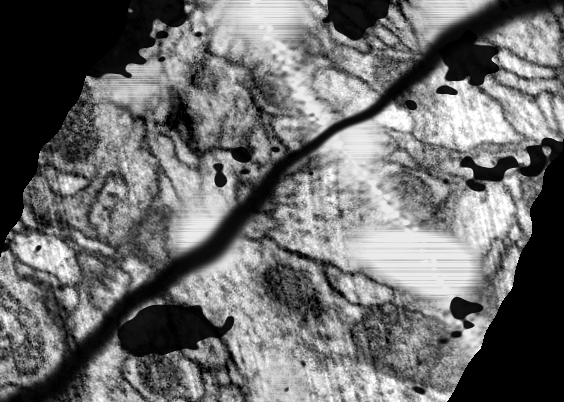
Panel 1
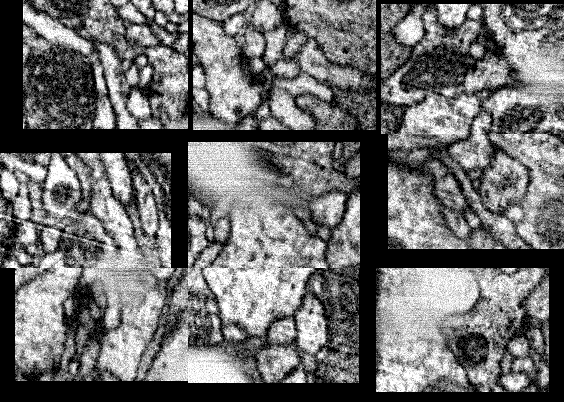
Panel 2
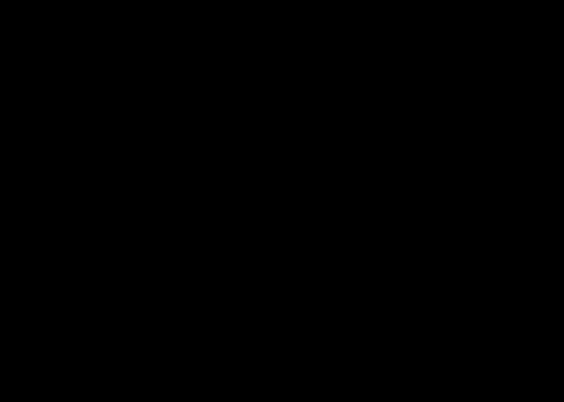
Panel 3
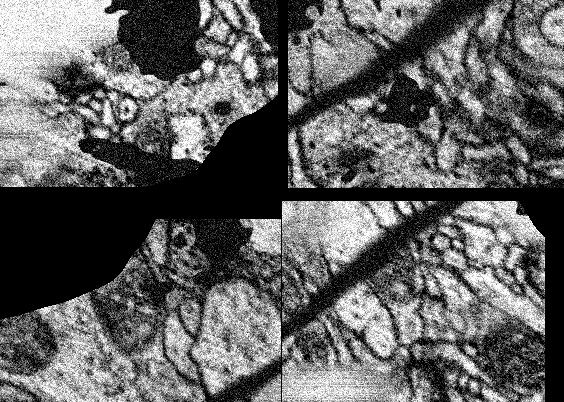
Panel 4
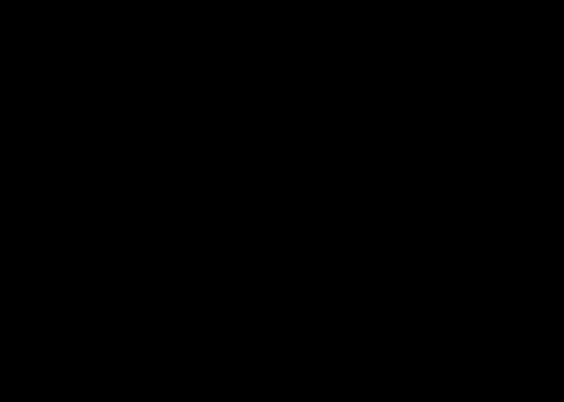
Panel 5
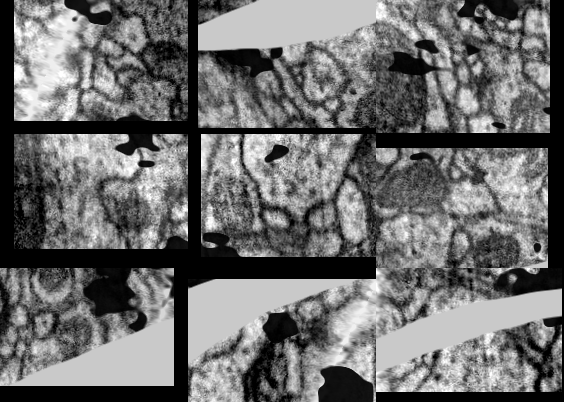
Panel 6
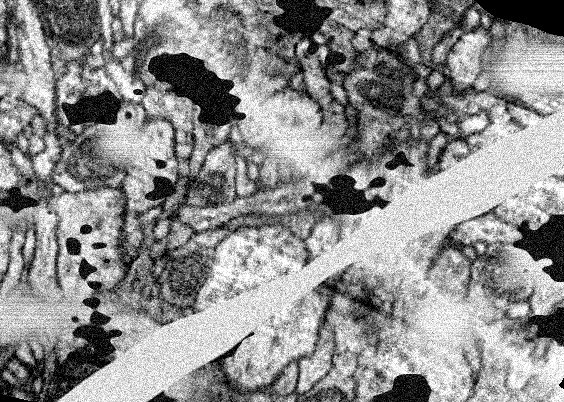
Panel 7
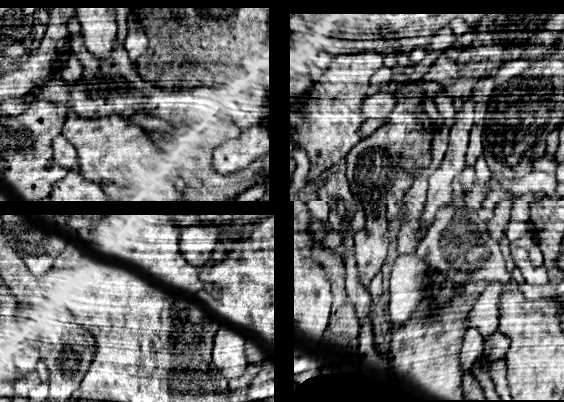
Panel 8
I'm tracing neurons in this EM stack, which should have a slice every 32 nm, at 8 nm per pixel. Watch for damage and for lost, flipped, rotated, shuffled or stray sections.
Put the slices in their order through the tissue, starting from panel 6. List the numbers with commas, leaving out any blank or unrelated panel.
6, 2, 8, 1, 4, 7

